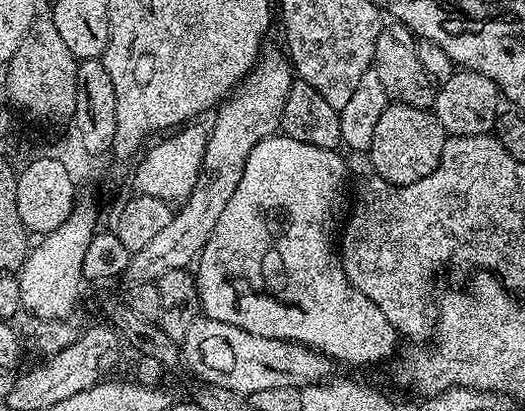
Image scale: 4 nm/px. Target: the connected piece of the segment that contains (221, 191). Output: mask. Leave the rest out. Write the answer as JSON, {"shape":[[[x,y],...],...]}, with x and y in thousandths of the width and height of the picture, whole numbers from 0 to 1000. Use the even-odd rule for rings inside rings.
{"shape":[[[541,134],[520,136],[512,148],[497,141],[491,144],[482,173],[451,207],[442,231],[419,255],[417,270],[411,275],[415,282],[406,292],[406,311],[402,302],[398,353],[390,358],[387,416],[375,431],[358,484],[343,499],[345,516],[343,506],[331,513],[326,540],[318,540],[318,552],[286,594],[272,599],[272,608],[248,620],[246,645],[236,669],[251,689],[293,689],[303,676],[310,676],[310,667],[318,667],[318,657],[358,655],[373,635],[375,625],[383,620],[387,599],[394,599],[394,589],[402,579],[402,560],[410,560],[410,540],[417,540],[417,521],[425,521],[425,501],[432,501],[432,489],[440,482],[440,472],[448,472],[448,453],[455,443],[455,433],[463,433],[463,404],[470,394],[478,365],[486,365],[486,355],[493,355],[493,345],[501,345],[533,314],[539,258],[547,248],[547,229],[560,202],[558,158],[550,153]]]}

